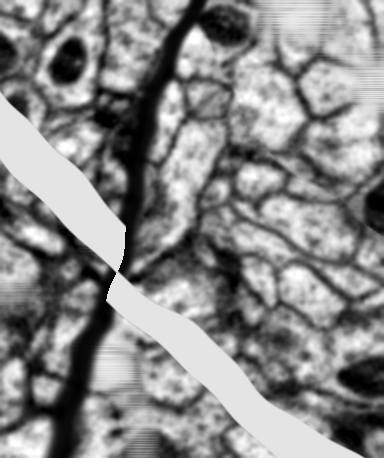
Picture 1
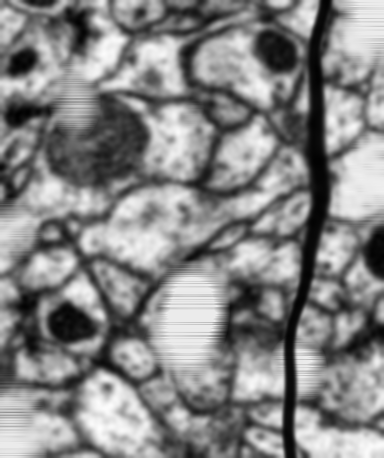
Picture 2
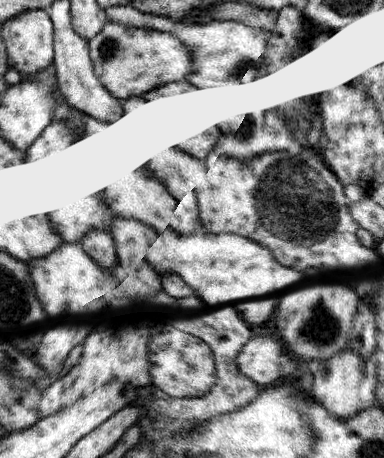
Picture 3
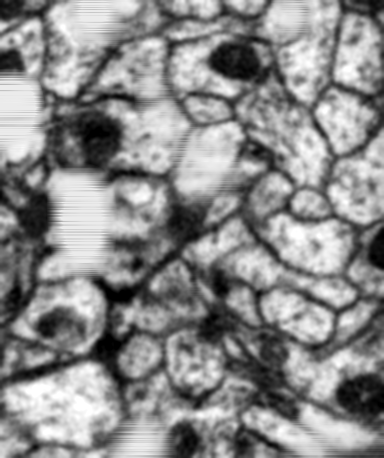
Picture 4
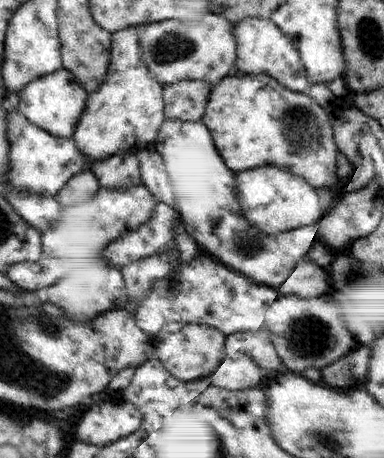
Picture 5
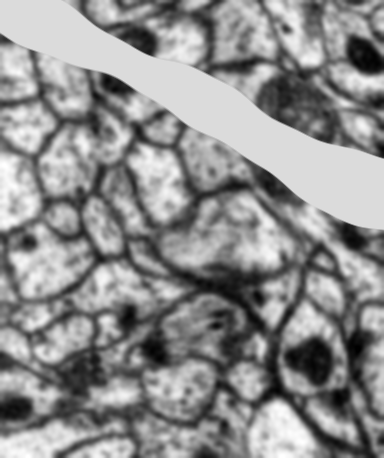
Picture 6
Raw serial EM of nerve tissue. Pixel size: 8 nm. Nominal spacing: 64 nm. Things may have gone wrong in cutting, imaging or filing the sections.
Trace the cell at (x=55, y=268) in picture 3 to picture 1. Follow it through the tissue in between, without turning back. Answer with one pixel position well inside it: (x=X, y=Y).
(x=323, y=232)

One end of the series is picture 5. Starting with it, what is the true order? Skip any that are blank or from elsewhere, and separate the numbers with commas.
5, 1, 4, 6, 2, 3

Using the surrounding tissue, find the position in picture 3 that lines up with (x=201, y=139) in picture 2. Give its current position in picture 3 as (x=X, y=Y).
(x=210, y=191)

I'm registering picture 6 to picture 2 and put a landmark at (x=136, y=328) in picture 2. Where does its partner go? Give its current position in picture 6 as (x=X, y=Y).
(x=255, y=345)

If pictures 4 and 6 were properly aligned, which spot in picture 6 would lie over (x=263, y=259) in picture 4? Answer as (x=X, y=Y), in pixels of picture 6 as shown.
(x=93, y=283)

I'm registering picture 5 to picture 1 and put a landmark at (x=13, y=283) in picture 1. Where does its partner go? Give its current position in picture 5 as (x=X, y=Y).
(x=376, y=268)

